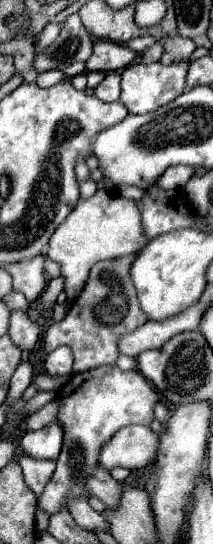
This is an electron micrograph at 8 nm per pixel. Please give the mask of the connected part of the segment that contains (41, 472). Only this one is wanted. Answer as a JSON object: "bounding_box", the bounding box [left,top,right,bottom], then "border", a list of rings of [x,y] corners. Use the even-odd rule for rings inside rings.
{"bounding_box":[18,455,56,495],"border":[[[20,455],[18,457],[18,463],[24,471],[24,481],[28,483],[28,487],[40,495],[44,491],[44,485],[50,481],[54,469],[56,469],[56,463],[54,461],[42,461],[42,459],[32,459],[32,457],[26,457],[26,455]]]}

